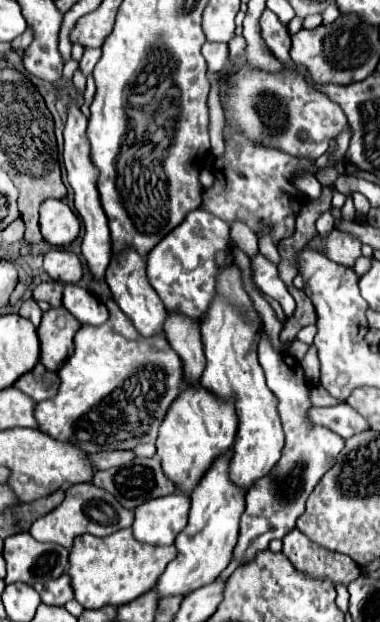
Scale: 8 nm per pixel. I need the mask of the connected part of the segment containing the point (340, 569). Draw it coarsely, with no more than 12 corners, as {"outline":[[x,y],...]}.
{"outline":[[300,530],[282,552],[306,576],[348,586],[362,576],[350,556],[320,548]]}

